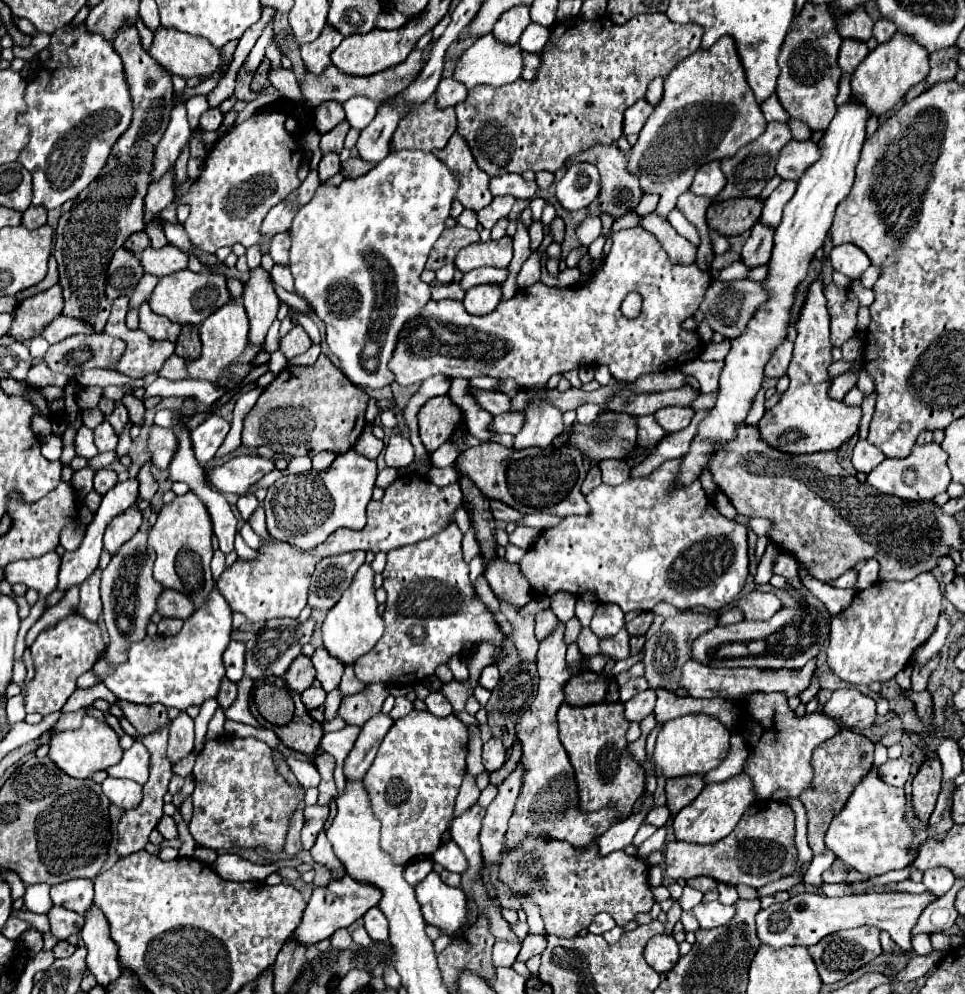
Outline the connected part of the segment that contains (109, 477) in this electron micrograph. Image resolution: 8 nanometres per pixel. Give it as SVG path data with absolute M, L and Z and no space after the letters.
M100 469L100 471L96 471L96 477L94 477L94 491L104 495L116 483L118 483L118 473L116 471L112 471L112 469Z

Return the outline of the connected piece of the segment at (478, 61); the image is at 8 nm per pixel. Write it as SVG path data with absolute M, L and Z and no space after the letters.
M488 33L462 53L462 57L456 61L456 69L454 69L452 79L466 85L466 89L474 89L476 85L500 87L500 85L516 81L520 77L520 73L522 73L520 45L504 45L504 43L496 41L492 33Z

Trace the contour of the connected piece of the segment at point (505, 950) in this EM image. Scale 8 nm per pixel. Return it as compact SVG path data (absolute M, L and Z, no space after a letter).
M496 941L494 949L492 949L492 965L494 967L512 967L518 951L520 951L520 945L516 945L516 943Z

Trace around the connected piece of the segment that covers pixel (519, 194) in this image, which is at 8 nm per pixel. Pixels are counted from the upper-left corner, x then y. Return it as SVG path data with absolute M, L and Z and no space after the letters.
M506 173L490 179L492 195L514 195L516 199L532 199L538 185L534 181L524 181L518 173Z

